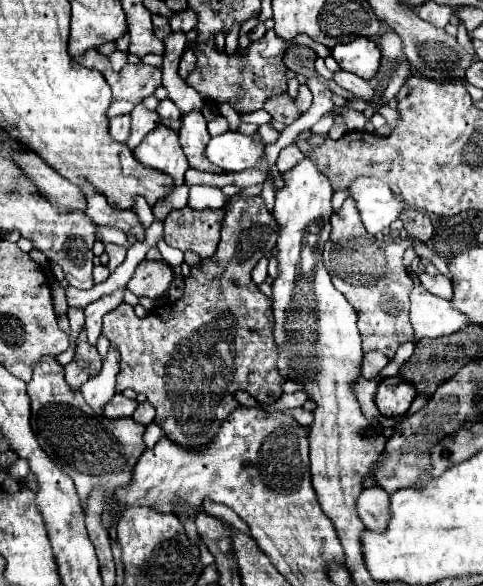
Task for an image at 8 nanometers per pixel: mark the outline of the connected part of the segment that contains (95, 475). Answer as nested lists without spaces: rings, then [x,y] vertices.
[[[43,358],[37,362],[33,378],[27,384],[27,394],[31,398],[31,428],[39,446],[67,476],[71,476],[83,506],[95,488],[103,488],[105,500],[101,522],[109,530],[115,510],[121,506],[115,498],[115,490],[133,480],[133,468],[145,452],[145,426],[133,422],[133,418],[109,420],[93,412],[83,394],[73,392],[69,384],[65,384],[65,370],[55,358]]]

